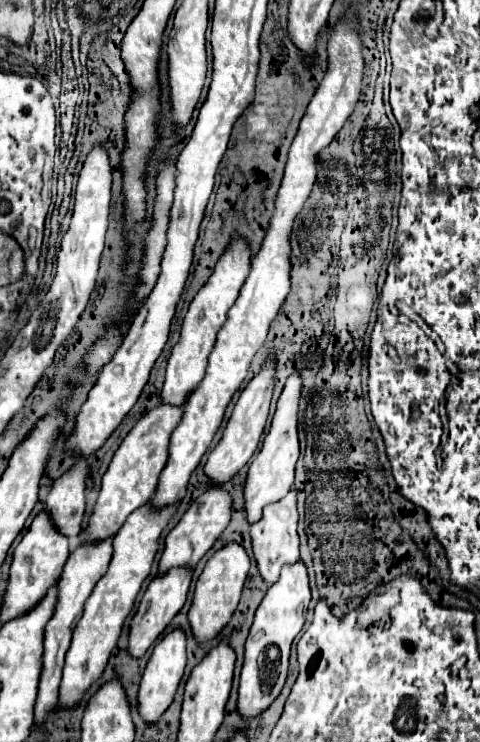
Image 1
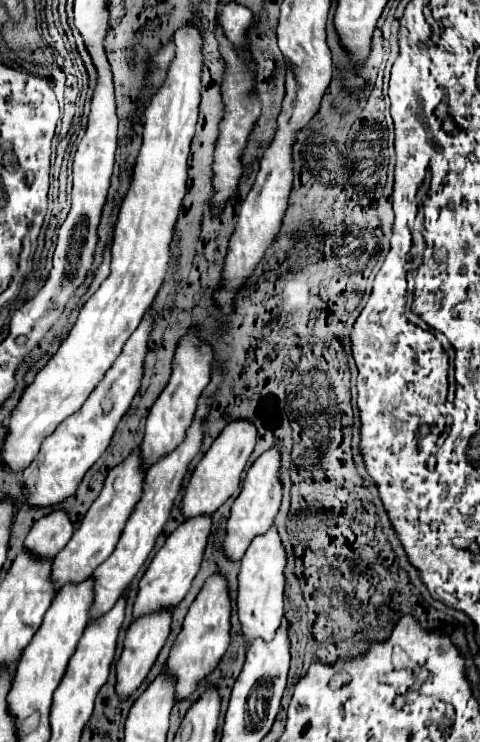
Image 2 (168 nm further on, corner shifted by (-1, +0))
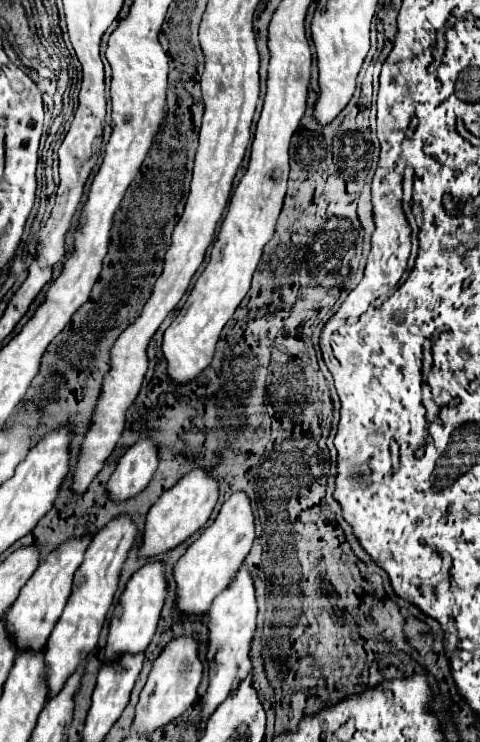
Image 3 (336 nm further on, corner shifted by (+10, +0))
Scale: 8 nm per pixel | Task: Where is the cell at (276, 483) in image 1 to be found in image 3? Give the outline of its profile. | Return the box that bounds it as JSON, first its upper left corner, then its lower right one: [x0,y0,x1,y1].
[174,492,254,614]

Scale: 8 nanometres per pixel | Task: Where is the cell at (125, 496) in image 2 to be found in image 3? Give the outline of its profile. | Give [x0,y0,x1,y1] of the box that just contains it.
[6,532,94,650]

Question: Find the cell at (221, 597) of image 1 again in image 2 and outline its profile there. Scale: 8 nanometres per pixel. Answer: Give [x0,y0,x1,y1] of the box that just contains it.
[165,574,231,702]

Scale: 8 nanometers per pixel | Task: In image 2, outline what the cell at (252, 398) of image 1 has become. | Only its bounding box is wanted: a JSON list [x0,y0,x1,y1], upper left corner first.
[179,420,257,520]

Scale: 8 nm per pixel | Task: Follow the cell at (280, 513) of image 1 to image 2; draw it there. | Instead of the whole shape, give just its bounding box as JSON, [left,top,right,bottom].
[237,528,285,646]

